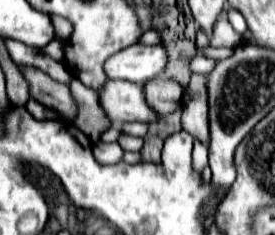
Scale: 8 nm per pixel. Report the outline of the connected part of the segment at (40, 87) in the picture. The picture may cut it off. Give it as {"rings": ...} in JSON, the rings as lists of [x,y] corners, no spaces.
{"rings":[[[19,65],[19,71],[27,79],[29,93],[35,101],[39,101],[41,105],[45,105],[45,107],[49,107],[57,113],[63,113],[63,117],[67,121],[75,119],[75,103],[73,103],[73,97],[69,93],[67,85],[61,85],[61,83],[53,81],[49,75],[45,75],[37,67]]]}

